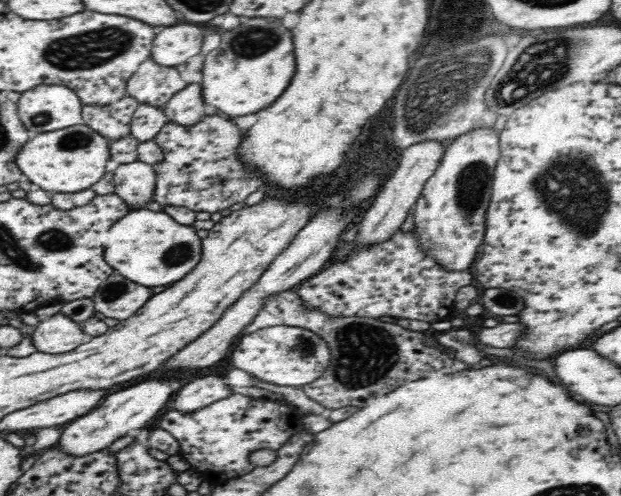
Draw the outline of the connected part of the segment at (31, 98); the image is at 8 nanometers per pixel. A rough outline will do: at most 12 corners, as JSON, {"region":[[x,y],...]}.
{"region":[[40,84],[21,93],[17,115],[30,137],[84,125],[72,88]]}

